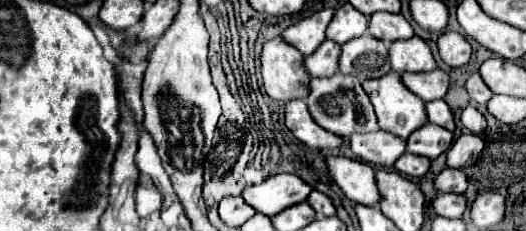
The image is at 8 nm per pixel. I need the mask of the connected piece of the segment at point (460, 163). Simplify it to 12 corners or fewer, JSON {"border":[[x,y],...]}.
{"border":[[462,134],[446,154],[448,168],[476,162],[484,140]]}

